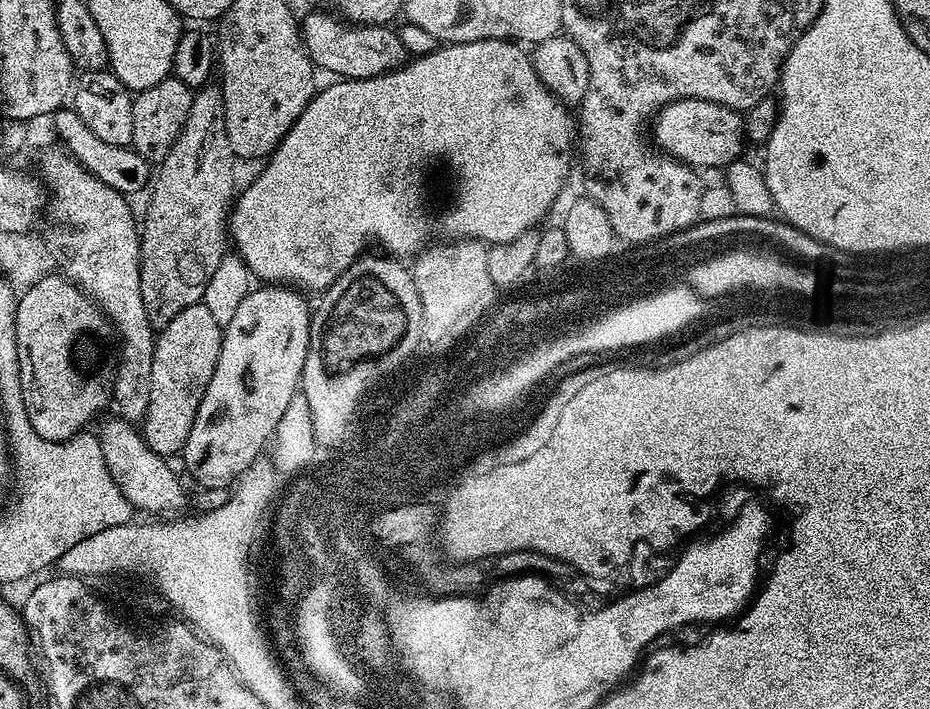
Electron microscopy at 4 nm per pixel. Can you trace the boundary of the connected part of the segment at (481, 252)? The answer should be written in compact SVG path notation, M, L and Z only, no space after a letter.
M456 238L451 242L436 242L425 247L415 257L412 277L424 311L424 332L432 340L432 348L444 348L450 353L452 340L469 328L472 320L487 317L497 303L498 290L490 282L486 260L489 245L482 240Z

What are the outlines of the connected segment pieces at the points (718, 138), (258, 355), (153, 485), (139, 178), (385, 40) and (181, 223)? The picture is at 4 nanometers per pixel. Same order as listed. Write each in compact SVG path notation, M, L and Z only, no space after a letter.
M675 100L654 117L654 143L661 152L697 170L710 166L727 169L743 153L744 124L740 116L739 111L709 100Z
M256 286L251 289L249 295L244 298L240 308L234 315L234 319L230 321L227 327L223 329L224 341L222 342L222 350L218 354L218 366L214 370L214 374L210 378L210 382L204 391L202 402L198 406L198 414L194 418L194 426L190 430L190 438L184 444L182 459L188 463L188 468L201 481L204 486L228 486L238 481L244 471L250 466L249 458L257 460L265 451L264 443L273 439L278 422L282 422L282 414L286 414L293 407L292 399L297 398L298 389L302 384L304 374L304 363L306 362L306 354L308 353L308 343L312 337L312 318L313 313L308 312L308 304L304 301L305 293L297 290L292 286Z
M123 418L108 420L98 429L100 445L114 482L137 509L153 512L153 517L168 518L184 504L184 488L165 457L144 441L143 435Z
M65 106L51 117L50 123L56 127L56 136L61 140L63 151L73 156L88 172L94 174L106 186L118 190L129 198L135 198L144 187L147 189L154 180L153 165L131 146L113 146L111 142L102 142L82 118L78 118L75 108Z
M312 12L302 20L304 49L317 69L333 72L333 77L346 80L369 80L402 67L409 53L400 41L398 31L383 24L353 24L339 15Z
M209 82L193 91L186 126L182 126L170 154L159 161L153 192L146 214L142 216L140 285L143 304L148 308L148 320L153 327L164 327L188 306L201 303L210 278L227 255L231 209L238 192L236 164L238 158L230 146L230 134L226 134L224 90L219 83Z

